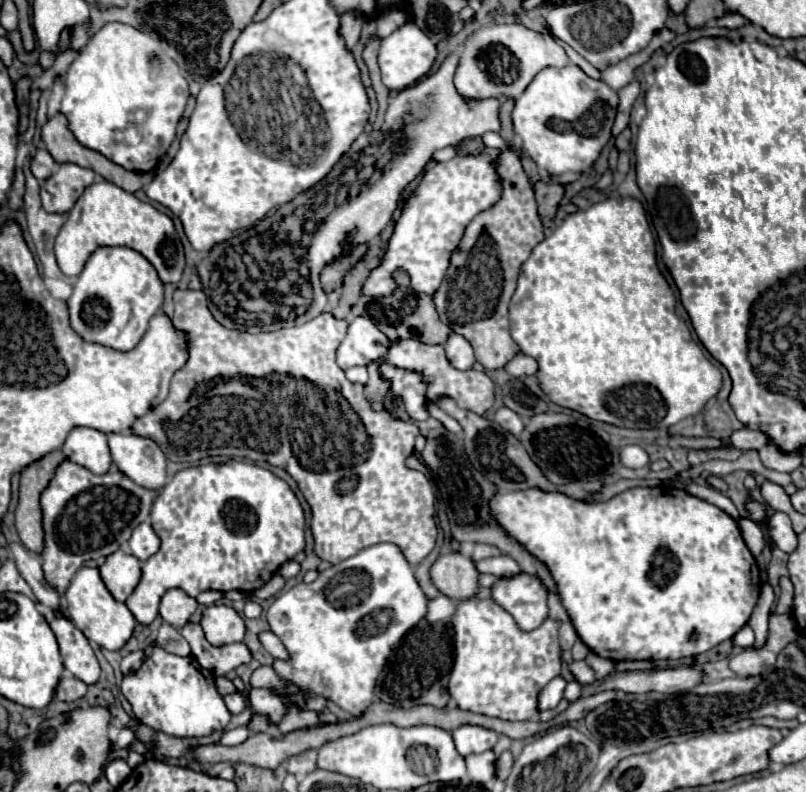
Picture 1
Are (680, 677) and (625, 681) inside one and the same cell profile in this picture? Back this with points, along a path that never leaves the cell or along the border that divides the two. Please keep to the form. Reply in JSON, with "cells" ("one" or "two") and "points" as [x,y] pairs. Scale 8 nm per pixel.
{"cells":"one","points":[[653,680]]}

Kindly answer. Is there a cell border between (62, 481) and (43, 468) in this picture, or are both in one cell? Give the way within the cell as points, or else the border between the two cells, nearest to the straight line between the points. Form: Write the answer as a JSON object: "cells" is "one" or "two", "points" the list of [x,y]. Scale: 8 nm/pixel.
{"cells":"two","points":[[37,555],[41,553],[44,544],[40,495],[47,487],[49,480],[54,476],[54,471],[58,468],[58,465],[65,459]]}

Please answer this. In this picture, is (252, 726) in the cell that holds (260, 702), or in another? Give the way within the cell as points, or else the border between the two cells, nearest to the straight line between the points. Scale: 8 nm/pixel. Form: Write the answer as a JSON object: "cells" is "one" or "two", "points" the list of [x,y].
{"cells":"two","points":[[249,712],[258,712],[267,715],[268,719],[271,719],[271,722],[275,726]]}

